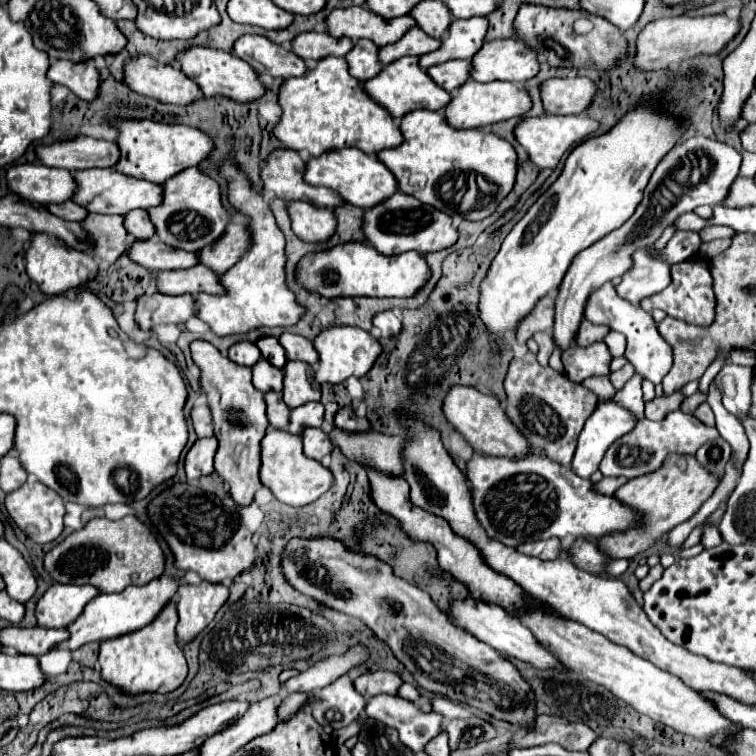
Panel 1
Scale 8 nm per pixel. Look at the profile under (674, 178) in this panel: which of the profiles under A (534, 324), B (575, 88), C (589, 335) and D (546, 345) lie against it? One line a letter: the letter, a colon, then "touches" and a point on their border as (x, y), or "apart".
A: touches (554, 310)
B: apart
C: touches (577, 331)
D: touches (553, 339)

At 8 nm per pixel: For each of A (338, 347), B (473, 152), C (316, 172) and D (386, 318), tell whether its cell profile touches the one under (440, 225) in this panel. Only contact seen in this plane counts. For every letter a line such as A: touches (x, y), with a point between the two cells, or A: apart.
A: apart
B: touches (425, 203)
C: touches (382, 201)
D: apart

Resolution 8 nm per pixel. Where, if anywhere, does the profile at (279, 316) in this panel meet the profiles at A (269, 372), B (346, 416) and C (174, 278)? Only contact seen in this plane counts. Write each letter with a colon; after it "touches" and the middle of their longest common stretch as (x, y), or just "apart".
A: apart
B: apart
C: touches (212, 293)

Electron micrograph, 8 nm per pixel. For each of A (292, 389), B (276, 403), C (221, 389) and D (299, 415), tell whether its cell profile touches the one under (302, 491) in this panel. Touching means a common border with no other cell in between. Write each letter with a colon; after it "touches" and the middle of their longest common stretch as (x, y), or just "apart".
A: apart
B: touches (277, 428)
C: touches (260, 457)
D: touches (293, 433)

